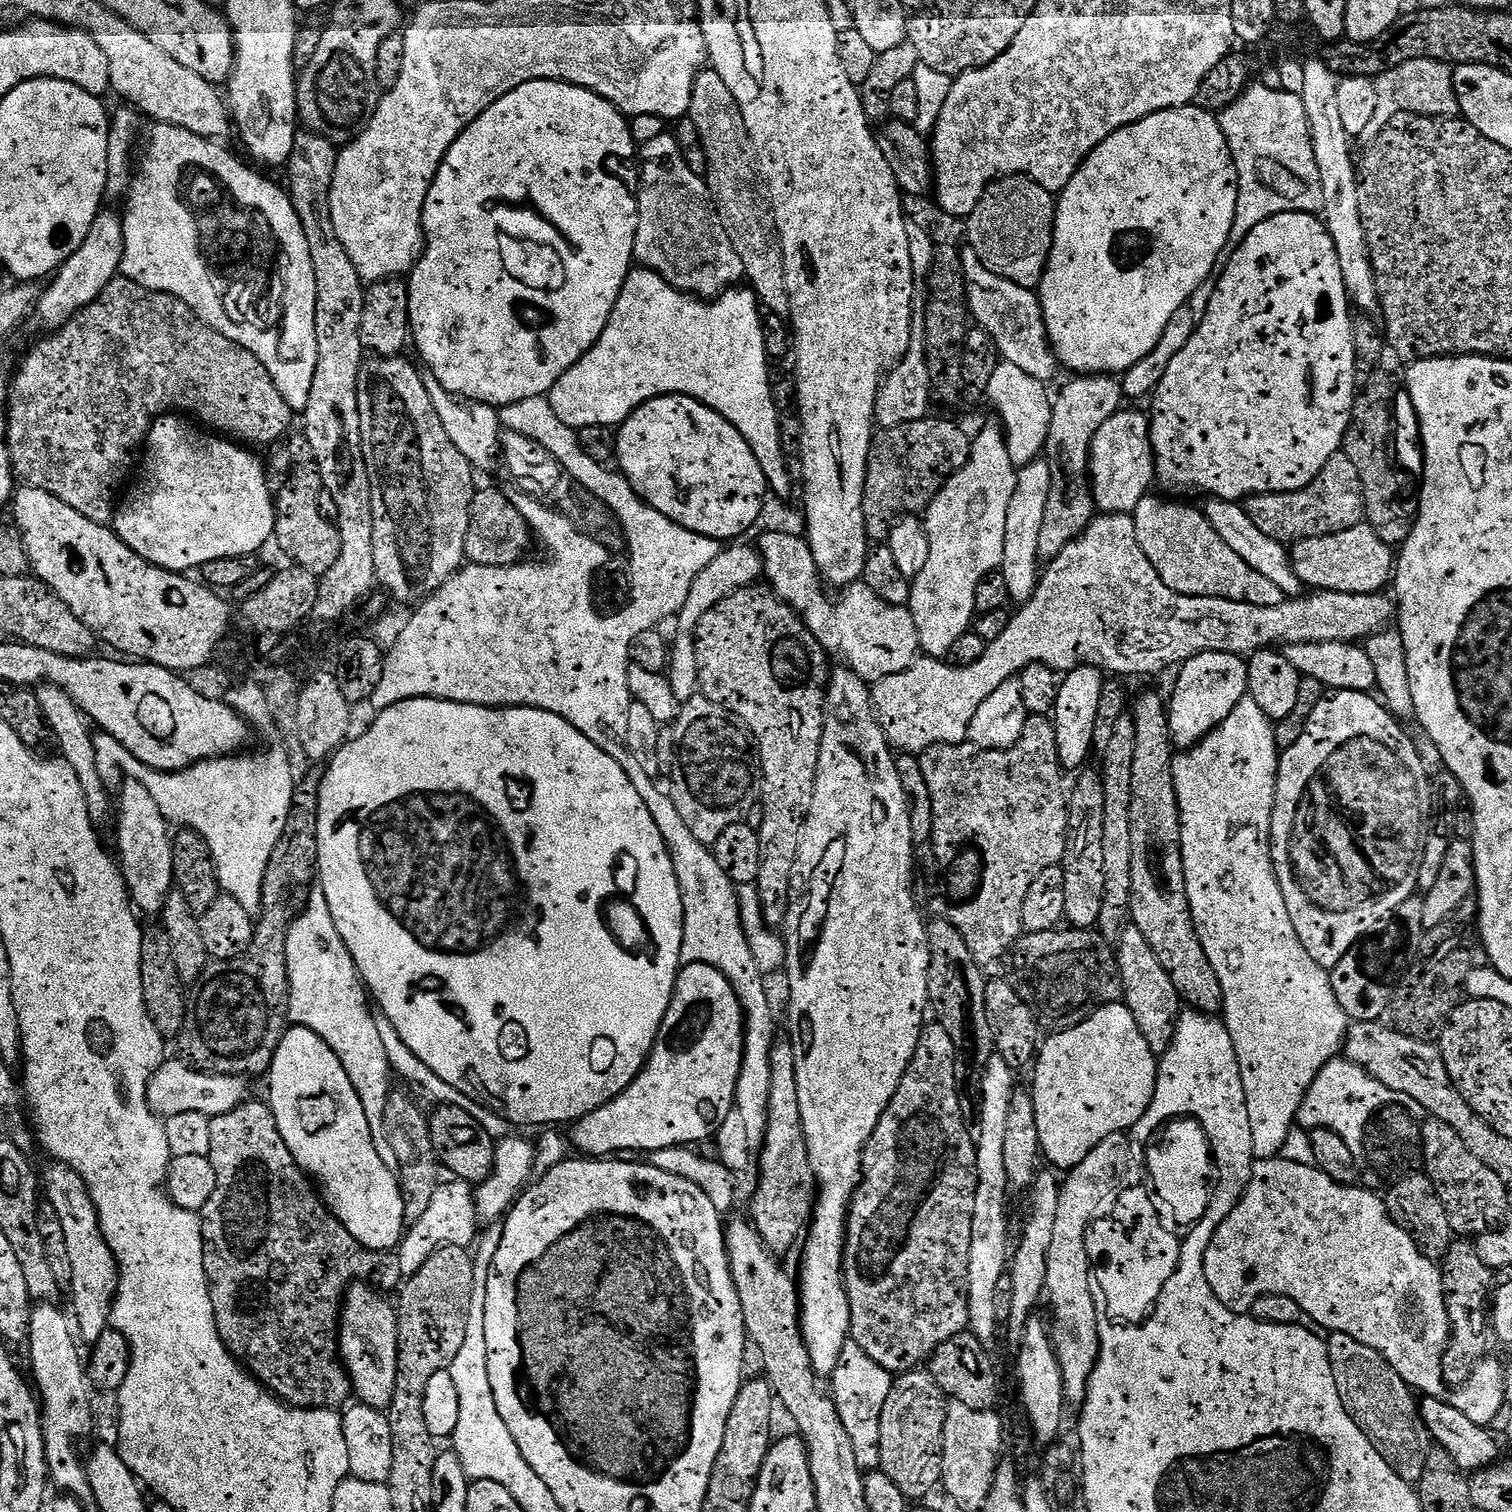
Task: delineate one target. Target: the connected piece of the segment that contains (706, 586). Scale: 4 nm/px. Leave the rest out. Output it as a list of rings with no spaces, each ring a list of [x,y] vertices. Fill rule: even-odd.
[[[736,542],[725,547],[718,554],[718,558],[714,558],[714,562],[710,562],[710,566],[706,566],[706,570],[698,574],[698,578],[694,578],[694,586],[690,586],[690,594],[678,613],[680,633],[677,634],[676,641],[674,639],[671,641],[666,675],[670,682],[670,690],[674,690],[674,698],[682,702],[697,695],[700,686],[694,633],[696,627],[700,625],[702,614],[706,614],[706,610],[710,610],[715,604],[722,602],[722,598],[734,594],[740,588],[753,587],[764,573],[764,559],[760,557],[759,551],[755,547],[747,548],[740,543],[744,542]]]

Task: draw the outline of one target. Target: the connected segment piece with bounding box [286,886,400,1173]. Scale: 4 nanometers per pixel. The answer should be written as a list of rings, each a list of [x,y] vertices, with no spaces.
[[[318,886],[313,887],[303,913],[290,926],[286,938],[286,966],[289,1021],[297,1028],[314,1030],[314,1034],[338,1054],[338,1062],[342,1062],[342,1070],[350,1074],[350,1082],[354,1082],[354,1090],[358,1090],[358,1102],[362,1102],[362,1110],[366,1110],[374,1148],[388,1169],[399,1173],[398,1158],[394,1158],[394,1149],[382,1126],[388,1093],[394,1088],[388,1079],[393,1079],[394,1073],[378,1035],[378,1026],[374,1026],[374,1008],[360,971],[350,950],[346,950],[346,942],[342,942],[342,934],[338,934],[338,926],[334,926],[334,918],[330,918],[330,902],[326,902],[326,894]]]

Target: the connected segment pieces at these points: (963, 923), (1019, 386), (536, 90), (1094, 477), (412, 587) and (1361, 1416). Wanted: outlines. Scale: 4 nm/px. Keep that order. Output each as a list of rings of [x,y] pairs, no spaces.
[[[1029,716],[1021,740],[1012,748],[974,750],[968,742],[935,744],[919,753],[918,759],[932,799],[932,856],[944,875],[936,892],[937,913],[966,938],[977,964],[989,966],[995,960],[1003,961],[1022,935],[1022,902],[1026,902],[1030,882],[1042,870],[1057,867],[1066,850],[1068,796],[1058,758],[1056,725],[1049,717]]]
[[[1001,362],[998,370],[990,377],[987,403],[996,407],[999,423],[1005,431],[1007,449],[1010,450],[1010,460],[1016,468],[1022,469],[1030,462],[1039,459],[1044,452],[1050,430],[1050,414],[1052,413],[1053,397],[1048,396],[1045,381],[1030,378],[1018,366],[1010,366]]]
[[[535,80],[534,82],[526,82],[522,86],[518,86],[518,90],[510,90],[510,94],[498,98],[498,102],[491,104],[473,124],[469,124],[465,128],[464,133],[454,142],[454,146],[450,146],[450,150],[446,154],[446,158],[442,162],[442,166],[438,170],[434,182],[426,194],[426,202],[424,203],[424,251],[420,253],[420,258],[417,260],[415,268],[412,269],[406,280],[408,297],[410,298],[408,323],[410,325],[411,343],[414,345],[414,348],[416,344],[417,350],[420,351],[420,356],[424,359],[425,364],[423,364],[423,367],[427,371],[432,372],[434,378],[438,378],[438,382],[450,395],[477,404],[491,404],[497,410],[504,408],[507,404],[522,402],[526,398],[547,396],[550,389],[554,386],[554,382],[558,382],[558,378],[562,378],[562,374],[566,374],[566,370],[570,370],[570,366],[577,364],[592,349],[594,342],[598,342],[602,330],[606,330],[606,322],[614,310],[614,302],[618,302],[618,294],[622,290],[624,279],[627,278],[628,273],[634,267],[634,246],[636,245],[636,235],[638,234],[637,197],[618,177],[611,176],[604,169],[604,163],[611,156],[617,156],[620,160],[628,160],[631,156],[635,157],[637,152],[638,146],[632,137],[632,126],[629,117],[617,110],[606,98],[602,98],[582,86],[564,84],[561,80]]]
[[[1121,410],[1098,430],[1088,463],[1092,499],[1101,513],[1135,513],[1138,502],[1153,491],[1156,480],[1156,455],[1152,453],[1152,426],[1147,415]]]
[[[403,355],[377,356],[365,359],[360,368],[358,380],[358,414],[362,418],[362,454],[366,462],[366,470],[370,474],[370,490],[372,491],[372,513],[374,514],[374,526],[370,533],[374,546],[374,570],[376,571],[376,583],[382,589],[385,588],[393,596],[395,603],[400,606],[416,606],[428,599],[429,596],[442,587],[451,576],[456,575],[466,563],[464,551],[466,550],[466,530],[470,530],[470,506],[472,496],[478,490],[478,483],[472,475],[474,469],[472,463],[464,457],[462,450],[450,442],[446,430],[442,427],[442,418],[438,418],[438,410],[434,410],[434,402],[430,402],[430,394],[424,385],[424,377],[421,369],[404,360]]]
[[[1333,1332],[1327,1337],[1328,1357],[1330,1358],[1330,1370],[1334,1370],[1334,1386],[1338,1386],[1338,1398],[1342,1398],[1342,1406],[1354,1418],[1354,1422],[1370,1438],[1370,1442],[1382,1454],[1382,1458],[1402,1478],[1407,1484],[1415,1485],[1422,1478],[1426,1470],[1426,1458],[1434,1447],[1434,1441],[1428,1435],[1428,1427],[1424,1424],[1424,1419],[1420,1416],[1420,1405],[1418,1396],[1413,1389],[1408,1387],[1408,1383],[1378,1354],[1378,1350],[1370,1350],[1370,1346],[1362,1346],[1362,1342],[1357,1342],[1355,1338],[1350,1338],[1350,1334]]]

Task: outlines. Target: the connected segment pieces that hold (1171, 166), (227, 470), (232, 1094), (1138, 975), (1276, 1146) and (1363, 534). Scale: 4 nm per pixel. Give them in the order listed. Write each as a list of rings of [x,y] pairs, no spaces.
[[[1199,106],[1171,108],[1158,114],[1150,114],[1110,134],[1110,138],[1102,141],[1084,159],[1082,166],[1074,174],[1074,178],[1070,178],[1070,182],[1064,187],[1064,191],[1059,193],[1056,201],[1054,242],[1038,295],[1048,331],[1048,341],[1052,343],[1057,361],[1063,367],[1065,364],[1072,374],[1081,376],[1123,374],[1131,370],[1136,362],[1142,362],[1142,358],[1146,358],[1146,354],[1150,354],[1150,350],[1158,346],[1158,338],[1162,338],[1162,330],[1166,330],[1166,325],[1170,323],[1170,318],[1174,318],[1174,313],[1187,305],[1188,299],[1194,294],[1194,290],[1198,290],[1198,286],[1213,279],[1224,256],[1224,247],[1230,238],[1230,230],[1234,226],[1237,206],[1238,170],[1234,166],[1232,151],[1226,142],[1226,134],[1222,130],[1217,113],[1207,112],[1205,108]]]
[[[169,414],[159,416],[157,420],[152,421],[152,429],[149,430],[148,439],[144,442],[138,471],[127,489],[127,492],[129,491],[128,497],[126,497],[126,492],[126,495],[119,501],[118,507],[114,512],[114,531],[122,543],[130,546],[130,550],[134,550],[151,564],[157,564],[159,568],[165,568],[171,572],[179,572],[181,574],[191,573],[191,568],[196,568],[196,570],[203,569],[204,565],[214,562],[214,558],[234,558],[235,556],[250,556],[259,553],[261,551],[259,548],[267,540],[271,541],[276,531],[276,506],[273,503],[272,489],[269,488],[268,469],[265,461],[263,459],[260,461],[252,453],[255,451],[251,447],[241,446],[239,443],[233,442],[223,435],[213,434],[203,427],[200,427],[201,429],[195,428],[188,420],[191,419],[185,418],[180,414]]]
[[[165,1059],[160,1069],[152,1075],[148,1083],[148,1105],[161,1118],[174,1114],[201,1112],[210,1118],[228,1114],[249,1099],[249,1081],[243,1076],[225,1076],[215,1072],[202,1072],[183,1059]]]
[[[1134,926],[1125,928],[1115,941],[1114,951],[1124,987],[1122,1003],[1130,1010],[1130,1014],[1134,1014],[1134,1022],[1138,1022],[1142,1038],[1146,1038],[1146,1046],[1150,1046],[1150,1050],[1159,1058],[1174,1042],[1176,1025],[1180,1022],[1182,1001],[1178,990],[1174,990],[1170,974],[1162,970],[1162,962],[1158,962],[1158,954],[1150,950],[1150,942],[1146,942],[1142,930]]]
[[[1244,695],[1242,702],[1234,706],[1230,718],[1222,722],[1210,734],[1200,739],[1193,748],[1181,751],[1172,761],[1174,774],[1174,790],[1180,807],[1180,829],[1182,830],[1182,862],[1186,874],[1186,894],[1190,902],[1190,914],[1196,927],[1198,938],[1202,942],[1202,950],[1206,950],[1206,958],[1210,958],[1210,966],[1214,966],[1214,974],[1218,974],[1218,982],[1222,982],[1224,1006],[1222,1019],[1230,1038],[1234,1038],[1234,1054],[1238,1054],[1238,1066],[1242,1074],[1242,1090],[1246,1094],[1246,1114],[1250,1114],[1250,1138],[1252,1154],[1256,1160],[1274,1160],[1280,1156],[1282,1146],[1289,1132],[1297,1123],[1297,1116],[1303,1099],[1306,1098],[1308,1087],[1314,1082],[1324,1066],[1335,1060],[1344,1047],[1344,1035],[1348,1033],[1349,1018],[1338,1006],[1338,998],[1334,998],[1332,977],[1329,969],[1318,966],[1310,954],[1306,954],[1306,946],[1298,938],[1294,930],[1294,922],[1290,922],[1290,910],[1286,910],[1286,898],[1282,898],[1282,890],[1278,886],[1276,871],[1272,865],[1272,807],[1276,797],[1276,771],[1280,768],[1280,752],[1276,747],[1276,729],[1273,721],[1258,707],[1254,698]]]
[[[1367,522],[1354,525],[1338,534],[1326,534],[1322,538],[1297,540],[1290,548],[1292,569],[1308,590],[1345,592],[1346,594],[1370,594],[1389,587],[1394,576],[1394,552],[1389,544],[1378,538],[1375,528]]]

